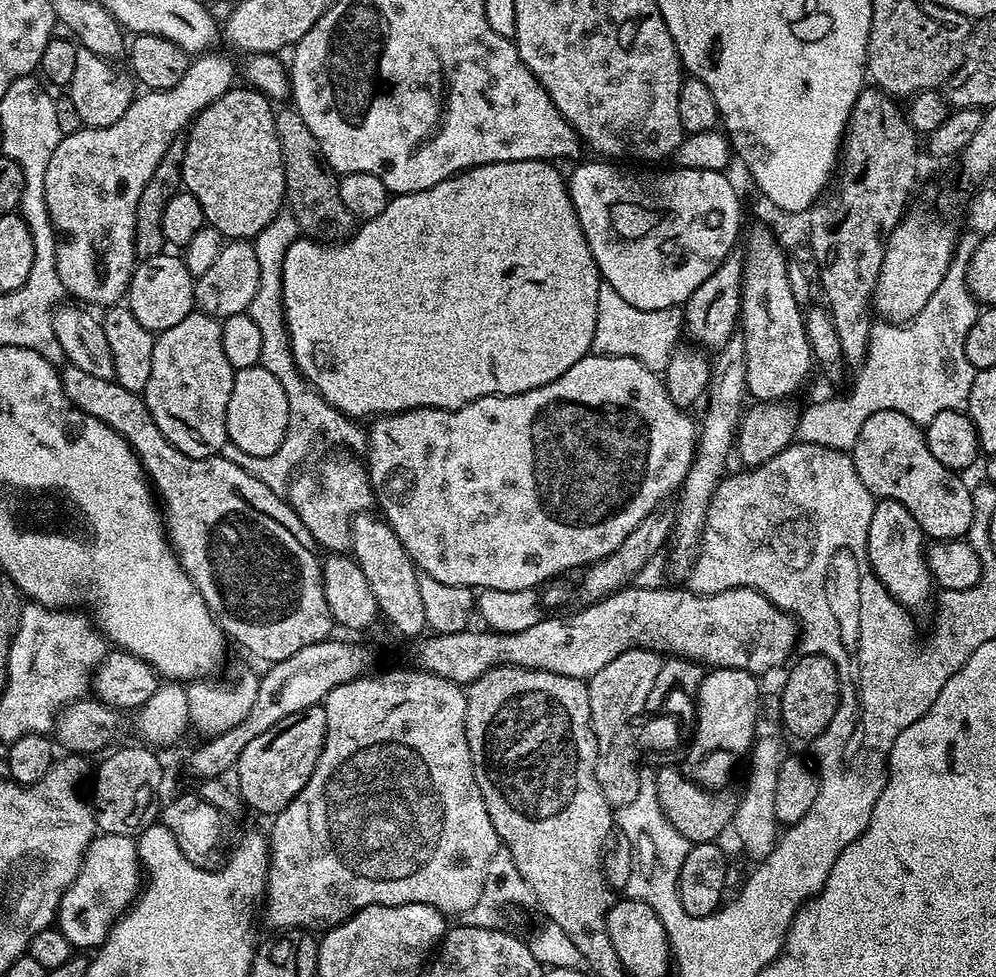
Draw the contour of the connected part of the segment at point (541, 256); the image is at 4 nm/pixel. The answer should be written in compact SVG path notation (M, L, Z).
M547 160L494 162L493 164L483 164L477 168L468 168L465 172L458 173L457 176L451 176L442 182L438 182L438 186L430 186L430 190L402 192L393 195L389 199L386 210L382 210L382 214L378 214L378 218L370 218L363 221L347 240L339 242L317 242L307 238L295 240L290 246L290 250L286 250L286 258L282 258L284 317L288 327L288 344L292 347L296 369L316 389L316 393L322 398L326 398L326 402L330 402L330 406L334 406L342 414L353 418L361 418L360 416L379 418L393 412L405 412L415 408L461 408L464 404L474 402L483 396L509 396L510 394L525 392L526 390L534 390L538 386L546 386L550 382L554 382L554 378L566 374L566 370L570 370L570 366L574 366L574 362L578 362L584 356L589 355L592 352L594 322L598 322L598 286L602 283L602 277L592 257L586 234L578 220L578 214L572 205L565 173L560 173L556 168L559 167Z

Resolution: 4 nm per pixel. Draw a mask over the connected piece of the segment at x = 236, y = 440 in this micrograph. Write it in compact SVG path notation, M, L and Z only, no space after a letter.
M259 366L235 369L234 390L230 390L230 406L226 406L226 430L231 447L245 452L248 458L271 458L274 450L289 439L288 419L293 419L294 408L288 405L290 394L270 374Z

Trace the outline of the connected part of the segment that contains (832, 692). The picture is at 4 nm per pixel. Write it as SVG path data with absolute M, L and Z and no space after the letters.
M801 655L799 659L789 670L788 677L784 680L784 689L780 692L779 723L789 737L797 736L800 740L812 742L822 734L822 730L826 730L826 726L830 726L838 710L840 675L836 673L834 662L825 656Z

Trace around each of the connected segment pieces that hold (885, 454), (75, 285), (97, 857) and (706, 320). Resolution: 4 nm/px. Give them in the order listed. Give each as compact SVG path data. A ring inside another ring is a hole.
M878 410L878 414L870 414L870 418L862 422L862 434L858 434L858 442L850 449L850 455L854 470L858 470L858 478L862 478L862 486L870 490L873 498L902 502L902 506L906 506L906 510L914 514L914 522L918 522L925 537L933 541L967 537L974 518L972 488L964 485L953 469L942 466L942 462L938 462L938 458L930 454L924 428L906 418L906 414L898 414L898 410Z
M212 50L197 55L189 63L186 75L182 77L182 82L178 82L178 86L170 86L164 92L141 91L114 126L82 126L74 134L61 136L58 146L54 146L54 154L50 154L50 166L46 166L46 210L56 231L58 278L62 278L65 293L69 297L77 296L72 298L81 305L97 304L100 310L107 310L127 297L130 278L138 263L136 211L142 186L150 182L158 162L162 162L172 143L200 115L203 108L232 89L235 81L232 79L238 76L237 65L236 68L232 65L231 58L219 56L218 53Z
M105 832L92 837L82 866L70 882L56 911L55 927L72 944L73 949L99 949L121 916L132 907L142 888L142 865L138 844L133 837Z
M733 250L725 260L694 290L688 303L683 305L683 327L688 328L688 336L693 345L705 349L718 350L726 346L726 342L737 331L740 322L740 303L744 293L744 252Z

